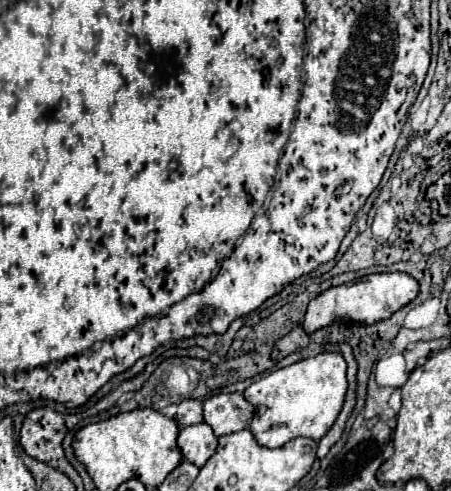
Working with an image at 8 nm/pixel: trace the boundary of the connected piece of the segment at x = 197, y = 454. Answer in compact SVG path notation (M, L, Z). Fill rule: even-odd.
M198 423L180 431L178 447L182 449L186 461L194 463L196 467L204 467L204 463L214 455L218 447L218 437L208 423Z

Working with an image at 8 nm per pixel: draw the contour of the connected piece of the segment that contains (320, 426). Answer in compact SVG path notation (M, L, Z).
M326 351L268 373L244 391L244 397L256 409L250 431L264 447L282 447L296 437L310 437L320 441L322 435L326 435L326 431L330 431L334 425L338 411L342 411L346 389L346 361L338 351Z

